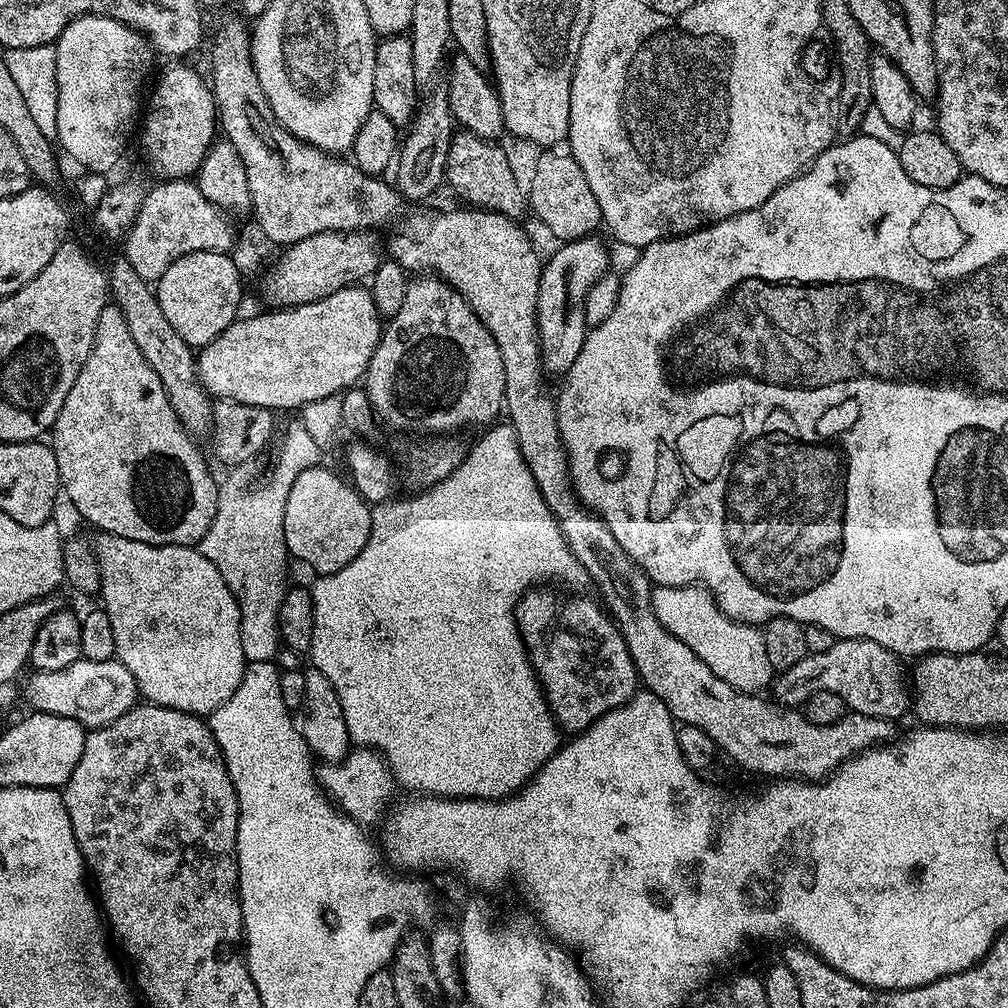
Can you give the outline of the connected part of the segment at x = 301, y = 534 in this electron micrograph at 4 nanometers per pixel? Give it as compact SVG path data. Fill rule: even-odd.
M309 466L294 478L284 515L284 541L289 553L309 564L316 574L342 570L366 544L372 525L372 508L368 501L343 475L335 476L324 467Z

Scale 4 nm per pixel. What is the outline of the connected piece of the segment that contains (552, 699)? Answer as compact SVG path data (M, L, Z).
M529 590L521 596L516 624L557 725L568 734L585 732L636 695L636 667L615 620L599 603L584 596L563 600L544 591Z

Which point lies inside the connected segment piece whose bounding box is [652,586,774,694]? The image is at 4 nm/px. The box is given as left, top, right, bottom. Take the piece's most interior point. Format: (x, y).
(736, 652)

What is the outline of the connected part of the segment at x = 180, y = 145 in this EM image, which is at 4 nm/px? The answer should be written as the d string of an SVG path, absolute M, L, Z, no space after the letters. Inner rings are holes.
M188 62L169 63L172 65L157 78L156 89L149 100L147 97L142 123L138 128L144 160L148 163L149 170L160 176L156 178L161 181L195 177L205 152L218 136L218 113L211 87L205 77L203 80L186 63Z

